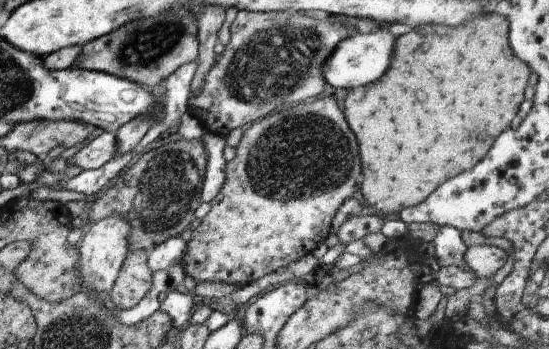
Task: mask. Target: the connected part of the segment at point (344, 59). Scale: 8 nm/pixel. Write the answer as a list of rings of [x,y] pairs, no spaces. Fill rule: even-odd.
[[[385,27],[368,33],[358,31],[355,35],[345,37],[321,67],[325,81],[333,85],[335,89],[355,89],[359,85],[367,85],[367,83],[373,83],[375,79],[381,79],[387,67],[391,65],[395,39],[397,38],[391,35],[389,29]]]

